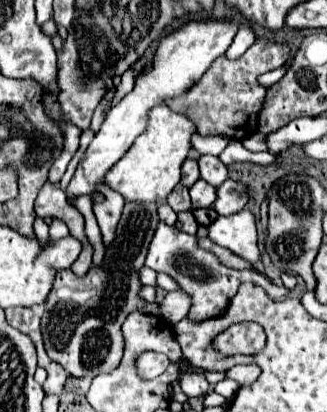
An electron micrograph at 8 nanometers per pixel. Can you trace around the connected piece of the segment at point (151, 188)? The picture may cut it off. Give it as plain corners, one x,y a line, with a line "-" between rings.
165,103
155,105
149,111
147,129
133,141
131,149
119,159
107,173
107,185
121,193
127,201
157,201
165,199
181,179
181,165
191,149
191,135
197,133
197,125
185,113
169,109

